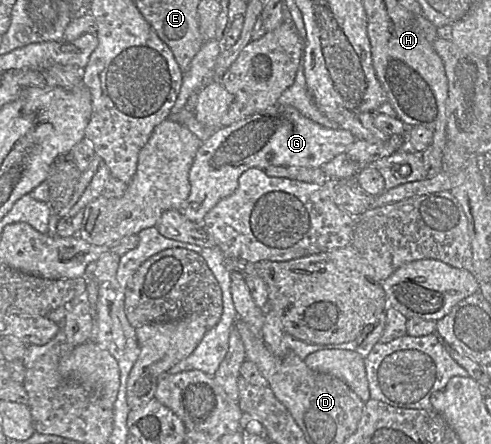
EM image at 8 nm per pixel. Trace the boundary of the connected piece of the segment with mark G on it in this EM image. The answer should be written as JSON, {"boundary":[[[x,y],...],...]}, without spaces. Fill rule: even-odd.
{"boundary":[[[274,104],[264,111],[250,115],[231,125],[219,127],[204,141],[196,152],[189,171],[190,194],[180,210],[189,220],[201,223],[204,216],[223,198],[238,187],[240,175],[249,168],[265,169],[269,166],[321,167],[337,155],[346,152],[356,141],[354,135],[341,128],[328,128],[302,115],[296,108]]]}

